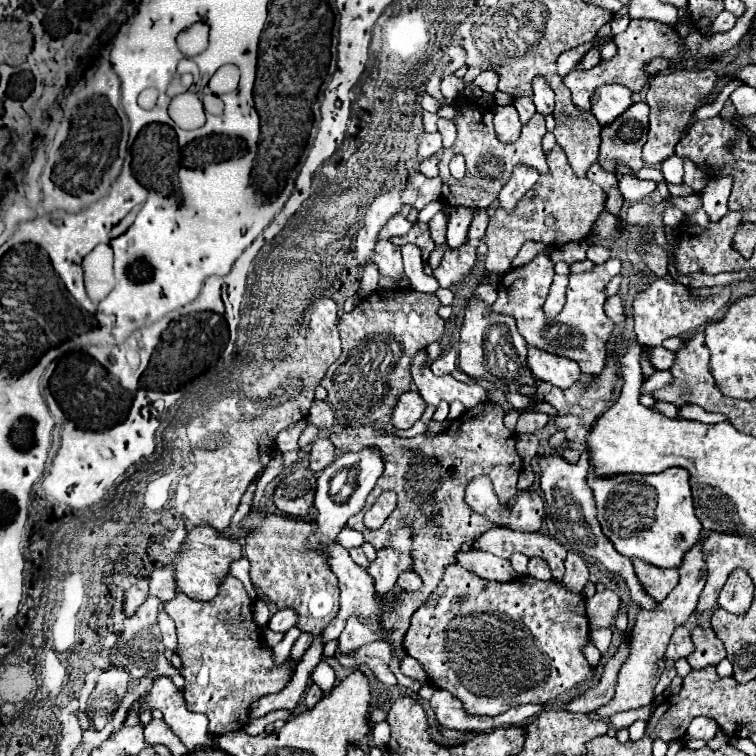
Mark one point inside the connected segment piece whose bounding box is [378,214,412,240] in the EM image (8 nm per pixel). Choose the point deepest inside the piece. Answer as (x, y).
(398, 226)

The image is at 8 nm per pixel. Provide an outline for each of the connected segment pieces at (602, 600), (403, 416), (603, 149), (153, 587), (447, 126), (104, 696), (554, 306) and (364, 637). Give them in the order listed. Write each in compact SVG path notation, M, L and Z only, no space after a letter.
M614 590L594 594L592 598L586 600L586 612L592 628L610 628L620 612L622 600Z
M410 390L404 396L400 396L400 400L394 408L394 414L392 414L392 424L396 428L406 430L406 428L414 426L416 420L420 420L424 410L426 410L426 402L420 398L420 394L416 394L416 390Z
M636 102L612 124L602 126L598 162L604 170L616 172L616 166L620 162L634 172L638 172L644 166L640 150L646 144L648 114L650 114L648 104Z
M174 564L156 568L150 574L150 594L158 596L162 602L174 600L176 598L176 590L178 590L174 574L176 574L176 566Z
M440 118L438 120L438 132L442 134L444 148L450 148L456 140L456 124L450 118Z
M116 666L100 674L98 684L92 690L86 706L86 712L92 714L96 730L102 730L106 726L108 714L112 714L120 706L128 688L128 680L130 674L124 668L116 668Z
M558 274L554 276L554 282L552 282L552 286L550 286L548 300L546 300L546 304L544 304L546 316L554 318L556 314L561 312L565 304L568 280L570 280L570 276L558 276Z
M352 618L346 622L346 626L338 638L338 647L342 653L356 652L360 646L376 642L376 640L384 640L388 638L390 632L388 630L372 630L370 626L364 626L358 622L358 618Z

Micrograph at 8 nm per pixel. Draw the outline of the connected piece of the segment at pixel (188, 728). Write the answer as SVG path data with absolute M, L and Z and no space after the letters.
M170 676L154 678L148 694L132 704L130 712L140 712L144 708L158 708L164 714L164 722L172 728L172 732L186 744L190 752L206 750L212 746L212 734L208 732L208 718L204 714L188 712L182 692L174 686Z

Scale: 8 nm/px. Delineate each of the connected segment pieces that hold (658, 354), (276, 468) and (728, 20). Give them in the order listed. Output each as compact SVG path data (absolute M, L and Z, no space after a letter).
M648 348L650 356L652 356L652 364L658 370L668 370L674 364L674 352L666 350L666 348Z
M278 452L278 454L274 454L274 458L270 460L268 468L264 470L264 474L258 478L252 509L258 506L258 503L263 496L265 487L267 486L268 482L272 482L272 480L274 480L274 478L280 474L280 470L282 470L282 454Z
M724 10L724 12L720 12L720 14L716 16L716 20L712 22L712 26L710 26L710 30L708 30L706 34L712 36L712 34L718 34L718 32L728 32L728 30L734 26L734 22L736 22L736 16Z

